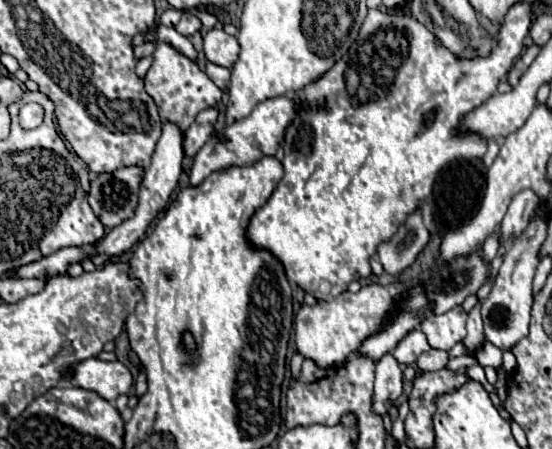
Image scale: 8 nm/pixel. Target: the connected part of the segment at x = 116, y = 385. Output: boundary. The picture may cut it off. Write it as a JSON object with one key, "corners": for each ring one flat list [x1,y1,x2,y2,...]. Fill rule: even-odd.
{"corners":[[96,357,78,363,72,385,96,391,106,401,114,401,118,395,128,393,132,389,132,373,120,361,100,361]]}

